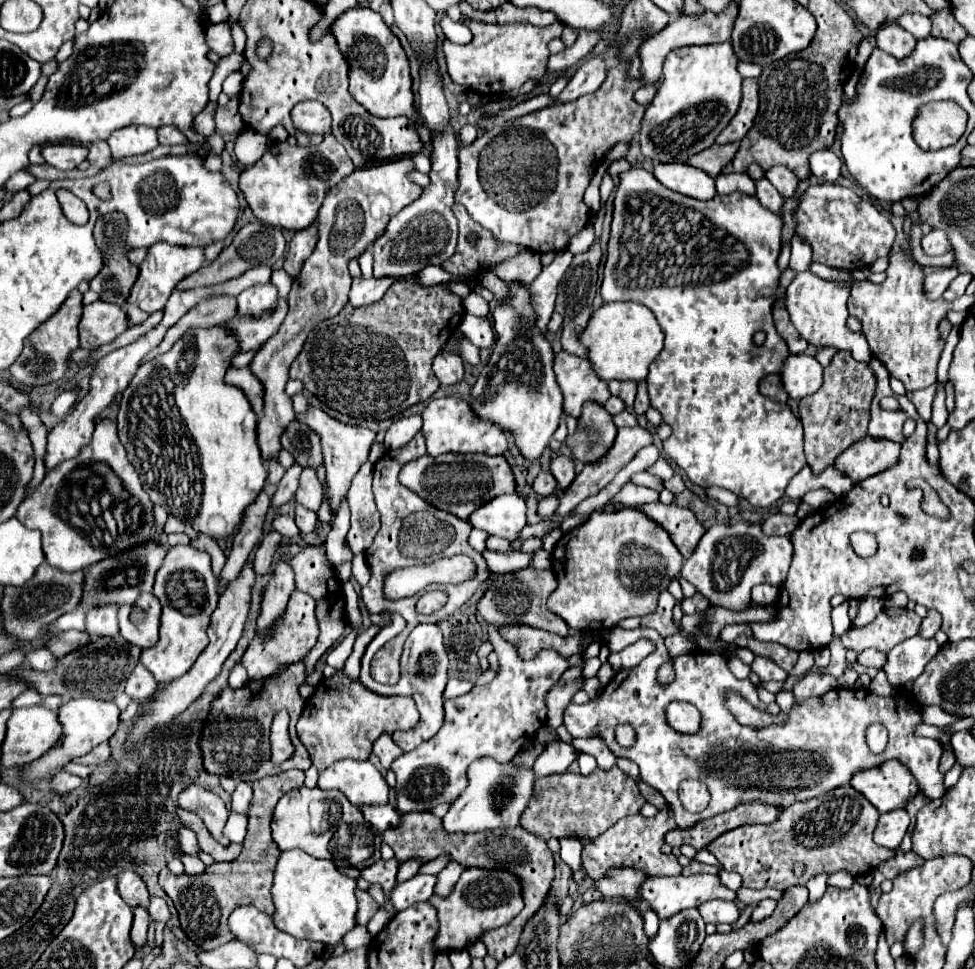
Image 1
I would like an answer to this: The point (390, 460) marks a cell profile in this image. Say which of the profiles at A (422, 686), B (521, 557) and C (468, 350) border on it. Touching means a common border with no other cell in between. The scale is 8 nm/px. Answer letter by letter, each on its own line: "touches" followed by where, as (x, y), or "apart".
A: touches (400, 658)
B: touches (485, 563)
C: apart

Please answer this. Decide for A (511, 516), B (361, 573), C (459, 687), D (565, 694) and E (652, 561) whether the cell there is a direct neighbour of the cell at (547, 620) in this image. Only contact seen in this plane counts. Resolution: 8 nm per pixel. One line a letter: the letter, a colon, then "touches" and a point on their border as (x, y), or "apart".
A: apart
B: apart
C: apart
D: apart
E: touches (550, 595)

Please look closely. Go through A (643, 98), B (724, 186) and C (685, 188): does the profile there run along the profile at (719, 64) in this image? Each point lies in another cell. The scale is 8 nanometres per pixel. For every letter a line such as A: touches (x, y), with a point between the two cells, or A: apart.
A: touches (653, 96)
B: apart
C: touches (670, 162)

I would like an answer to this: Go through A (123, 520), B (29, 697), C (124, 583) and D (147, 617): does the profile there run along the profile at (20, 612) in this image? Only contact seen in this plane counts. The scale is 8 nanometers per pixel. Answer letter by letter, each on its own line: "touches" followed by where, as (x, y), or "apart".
A: touches (62, 569)
B: apart
C: touches (82, 587)
D: apart

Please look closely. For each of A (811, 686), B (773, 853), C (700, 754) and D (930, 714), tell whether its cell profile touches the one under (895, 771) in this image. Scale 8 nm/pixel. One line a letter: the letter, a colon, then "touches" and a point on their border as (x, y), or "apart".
A: apart
B: touches (865, 797)
C: touches (889, 760)
D: apart

